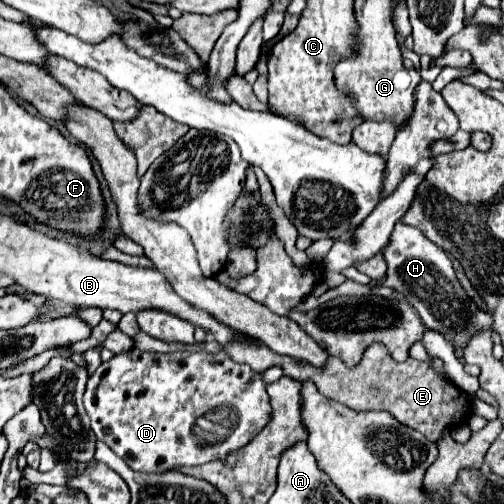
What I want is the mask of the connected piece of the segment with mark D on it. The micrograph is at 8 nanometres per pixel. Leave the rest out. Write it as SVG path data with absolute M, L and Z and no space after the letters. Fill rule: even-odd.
M134 348L128 354L118 354L108 362L102 362L88 378L84 408L96 438L116 452L116 456L124 458L132 470L146 474L222 460L230 452L240 450L270 418L270 402L262 374L256 374L246 364L232 362L224 352L160 354ZM210 424L218 424L218 436L216 432L212 434L206 430Z

